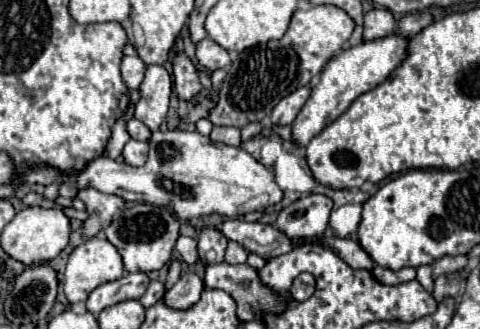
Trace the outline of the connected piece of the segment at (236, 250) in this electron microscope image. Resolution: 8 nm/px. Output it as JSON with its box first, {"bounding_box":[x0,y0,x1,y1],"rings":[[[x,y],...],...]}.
{"bounding_box":[224,242,248,264],"rings":[[[232,242],[227,246],[227,254],[225,254],[224,261],[229,264],[243,264],[247,262],[248,252],[245,248],[237,242]]]}

